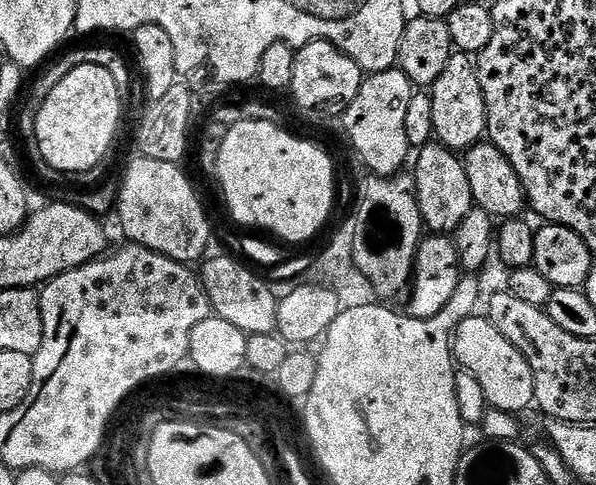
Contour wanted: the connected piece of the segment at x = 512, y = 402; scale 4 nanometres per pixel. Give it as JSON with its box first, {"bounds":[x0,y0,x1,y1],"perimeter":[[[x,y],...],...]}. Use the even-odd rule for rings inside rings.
{"bounds":[453,315,535,414],"perimeter":[[[486,315],[470,316],[456,326],[453,333],[453,355],[456,365],[462,371],[477,378],[488,405],[494,411],[523,414],[527,407],[530,409],[534,405],[535,387],[529,362],[525,362],[521,350],[517,350],[513,342],[507,341],[501,335],[501,330],[497,330],[497,326],[493,326]]]}

